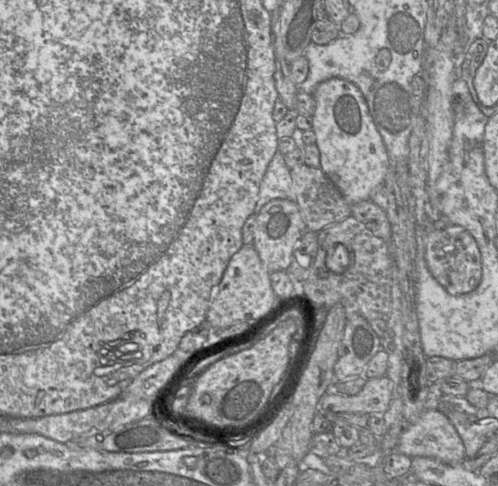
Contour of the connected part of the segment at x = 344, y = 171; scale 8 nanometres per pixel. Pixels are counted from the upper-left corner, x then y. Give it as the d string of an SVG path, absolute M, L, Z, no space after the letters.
M334 77L318 84L313 97L316 109L312 129L320 152L321 170L348 204L369 200L373 189L384 183L390 159L362 92L355 84Z

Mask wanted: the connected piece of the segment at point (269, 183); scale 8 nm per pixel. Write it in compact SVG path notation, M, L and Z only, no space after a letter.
M277 150L260 183L254 214L258 214L261 208L273 199L287 199L296 202L290 170L284 162L284 155Z

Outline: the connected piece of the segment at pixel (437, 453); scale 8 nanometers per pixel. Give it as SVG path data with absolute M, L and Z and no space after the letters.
M438 409L424 410L413 424L406 425L396 451L410 458L428 457L446 464L457 464L466 459L462 439Z

